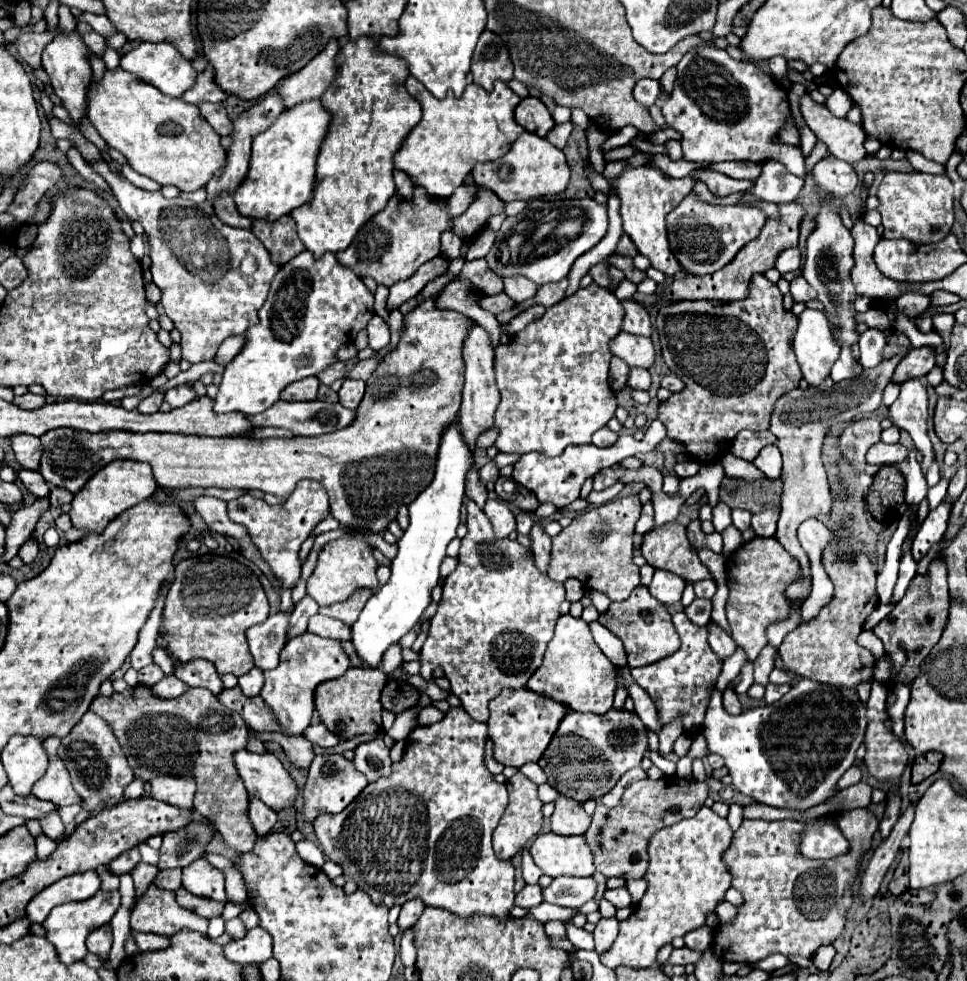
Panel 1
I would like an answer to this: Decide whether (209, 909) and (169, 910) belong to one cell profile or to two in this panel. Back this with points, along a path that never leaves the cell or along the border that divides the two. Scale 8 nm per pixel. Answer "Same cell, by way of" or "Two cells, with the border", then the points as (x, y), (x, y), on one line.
Two cells, with the border (176, 891), (176, 900), (179, 905), (182, 905), (185, 909), (193, 911), (193, 913), (196, 913), (198, 916), (204, 917), (208, 920)

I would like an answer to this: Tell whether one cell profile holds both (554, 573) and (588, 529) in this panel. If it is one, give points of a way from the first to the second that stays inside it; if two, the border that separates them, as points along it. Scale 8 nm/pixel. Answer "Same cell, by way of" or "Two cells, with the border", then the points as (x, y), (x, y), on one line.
Same cell, by way of (571, 550)

